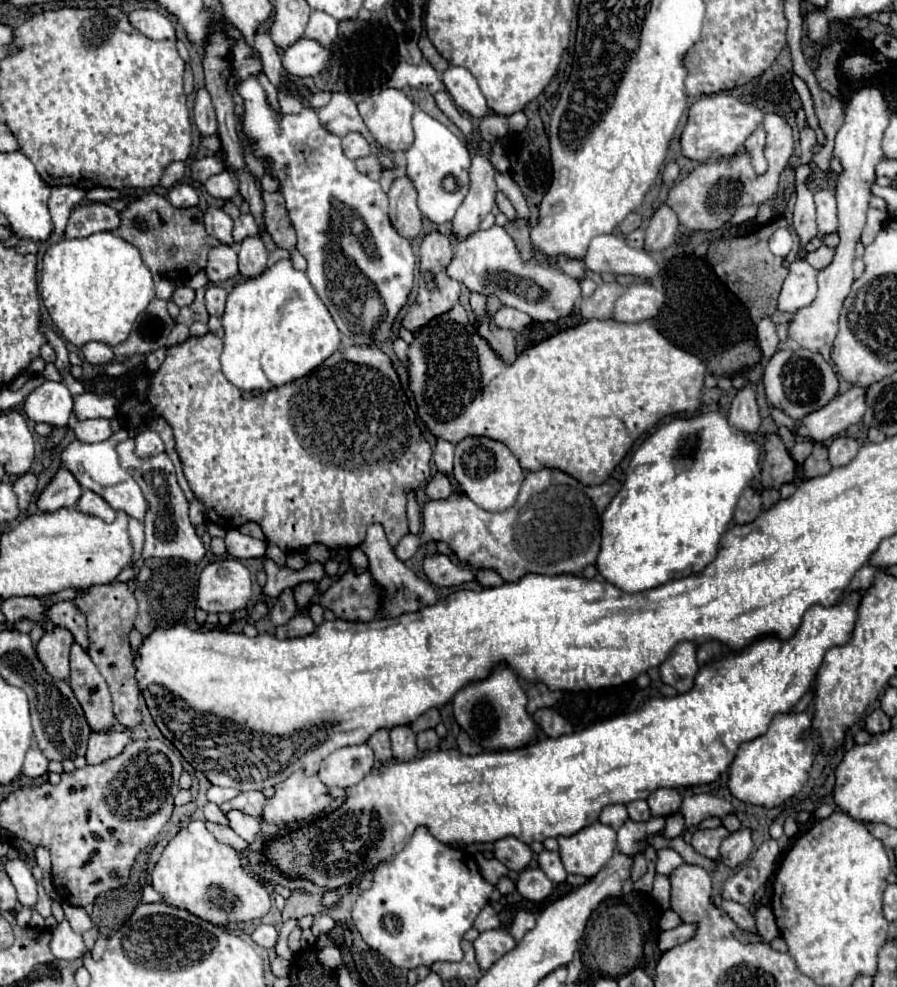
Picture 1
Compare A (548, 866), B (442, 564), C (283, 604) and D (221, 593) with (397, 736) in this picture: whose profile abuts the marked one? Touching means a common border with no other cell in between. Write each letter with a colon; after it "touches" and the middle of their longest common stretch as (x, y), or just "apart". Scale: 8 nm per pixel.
A: apart
B: apart
C: apart
D: apart

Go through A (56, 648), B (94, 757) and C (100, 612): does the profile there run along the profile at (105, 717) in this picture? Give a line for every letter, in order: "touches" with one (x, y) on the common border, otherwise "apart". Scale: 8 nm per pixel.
A: touches (69, 659)
B: touches (100, 730)
C: touches (104, 680)

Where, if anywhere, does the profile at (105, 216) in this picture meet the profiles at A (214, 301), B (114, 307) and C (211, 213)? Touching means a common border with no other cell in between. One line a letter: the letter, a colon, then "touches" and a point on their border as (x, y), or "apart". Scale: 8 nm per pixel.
A: apart
B: touches (89, 234)
C: apart

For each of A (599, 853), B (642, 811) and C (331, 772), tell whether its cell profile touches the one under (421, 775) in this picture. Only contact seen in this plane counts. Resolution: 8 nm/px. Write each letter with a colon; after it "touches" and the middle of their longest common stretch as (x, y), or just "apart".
A: touches (577, 831)
B: touches (635, 800)
C: touches (360, 779)

